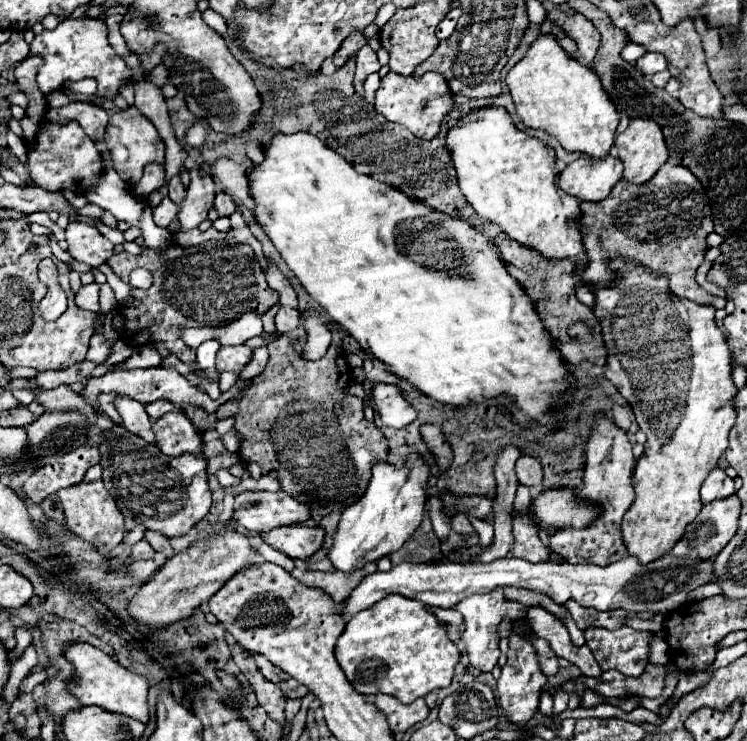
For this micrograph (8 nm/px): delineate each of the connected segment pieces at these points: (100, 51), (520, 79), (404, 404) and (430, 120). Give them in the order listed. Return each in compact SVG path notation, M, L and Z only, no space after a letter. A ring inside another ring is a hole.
M67 18L55 30L43 30L31 42L31 54L43 58L43 66L37 70L37 86L45 96L63 90L63 84L67 80L95 78L95 96L113 100L119 94L119 86L133 78L133 70L111 48L107 40L107 24L101 18Z
M539 36L527 56L509 70L505 82L511 90L517 116L525 126L549 132L559 140L565 152L579 152L589 160L599 160L609 154L619 126L617 108L613 108L599 76L569 58L553 36Z
M377 384L371 388L371 398L375 410L381 414L381 422L391 428L405 428L417 418L415 408L403 398L397 386Z
M389 72L387 76L383 76L381 86L377 90L377 98L375 98L375 110L379 114L383 114L389 122L397 122L397 124L407 126L421 140L435 138L439 134L439 126L441 126L443 118L453 108L455 108L455 100L449 90L449 84L437 72L427 72L421 78L401 76L401 74Z

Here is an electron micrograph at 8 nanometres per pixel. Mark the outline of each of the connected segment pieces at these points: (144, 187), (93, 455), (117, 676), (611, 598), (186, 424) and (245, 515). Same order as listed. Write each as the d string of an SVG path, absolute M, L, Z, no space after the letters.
M147 164L143 170L143 178L135 188L139 196L147 198L153 190L161 188L163 184L165 184L165 168L161 164Z
M89 444L79 446L69 454L49 456L41 462L41 468L29 476L23 490L33 502L39 504L43 498L59 492L61 488L69 488L81 482L85 472L99 464L99 460L101 452L97 448L89 448Z
M91 644L69 646L67 658L77 668L77 678L71 680L71 692L81 700L83 706L101 706L107 712L117 712L117 714L135 718L143 724L149 722L149 706L147 706L149 682L143 676L129 672L117 660L103 654L99 648Z
M625 556L607 568L599 568L593 564L553 564L553 562L539 562L531 564L521 558L501 558L489 564L475 562L475 564L449 564L449 562L433 562L433 564L399 564L389 572L375 572L369 574L353 594L343 602L345 620L351 620L357 612L377 604L381 598L389 594L401 594L405 598L421 600L427 606L439 608L453 608L465 596L493 592L495 588L515 586L533 592L547 594L557 604L565 604L567 600L575 600L585 608L595 610L631 610L631 612L671 612L679 608L687 594L695 588L715 582L713 576L713 560L689 560L677 556L665 556L661 560L643 566L633 556Z
M169 412L153 424L153 432L157 438L157 446L167 456L181 456L181 454L201 454L203 440L199 430L191 424L185 414Z
M283 490L279 492L243 492L235 498L233 522L237 530L269 532L277 526L291 526L307 520L309 506L297 502Z

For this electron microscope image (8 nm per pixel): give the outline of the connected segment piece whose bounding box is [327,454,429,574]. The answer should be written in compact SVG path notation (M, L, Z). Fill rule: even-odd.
M417 454L407 456L403 470L395 470L387 462L375 464L367 492L357 504L347 506L339 520L333 546L327 552L335 570L349 574L351 570L363 568L367 562L377 562L379 558L399 550L421 524L427 502L427 478L429 466Z

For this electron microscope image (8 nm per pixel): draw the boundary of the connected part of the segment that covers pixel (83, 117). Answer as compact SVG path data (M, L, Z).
M71 102L71 104L61 106L61 108L49 108L43 120L53 122L53 124L67 124L67 122L77 120L79 126L85 130L85 134L93 142L101 142L103 134L105 134L107 118L109 118L107 112L99 106L83 104L83 102Z

